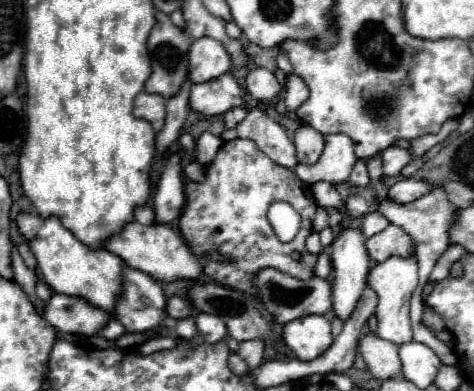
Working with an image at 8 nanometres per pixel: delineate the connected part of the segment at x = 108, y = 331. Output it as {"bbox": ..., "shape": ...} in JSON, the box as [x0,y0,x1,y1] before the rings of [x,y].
{"bbox":[100,317,126,339],"shape":[[[112,317],[112,319],[100,329],[100,333],[102,333],[102,337],[106,337],[106,339],[118,339],[118,337],[124,335],[126,331],[124,331],[124,327]]]}

